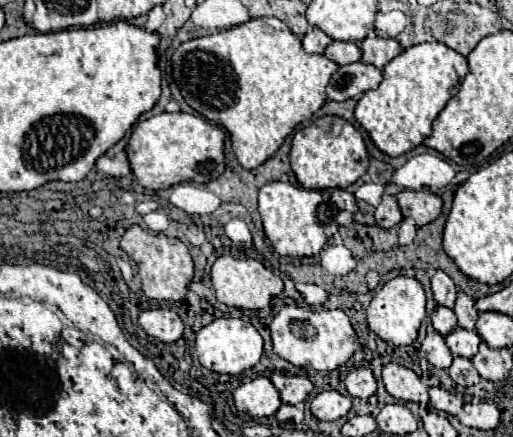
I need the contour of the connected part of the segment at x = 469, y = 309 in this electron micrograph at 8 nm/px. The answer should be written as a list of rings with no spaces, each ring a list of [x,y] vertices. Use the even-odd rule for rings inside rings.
[[[459,291],[457,295],[457,301],[455,301],[455,307],[453,307],[457,319],[459,319],[459,327],[467,329],[467,331],[473,331],[475,329],[475,323],[477,323],[477,309],[475,309],[475,303],[469,295],[465,295],[463,291]]]

